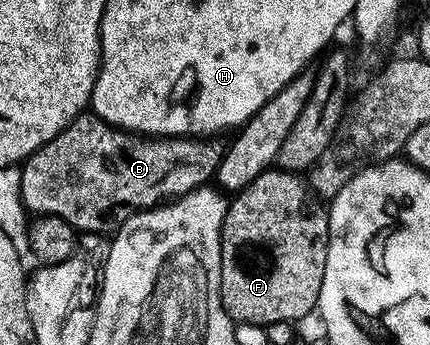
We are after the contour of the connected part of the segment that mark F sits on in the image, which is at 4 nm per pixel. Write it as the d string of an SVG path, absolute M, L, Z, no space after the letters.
M271 169L264 172L252 185L245 187L243 191L237 192L236 198L230 203L230 212L226 214L223 240L238 239L238 243L227 242L222 248L222 304L228 313L228 317L235 324L244 326L258 326L265 329L273 329L277 323L298 323L311 314L317 312L320 293L324 289L324 273L328 269L328 249L330 248L330 213L329 210L317 198L312 197L312 192L307 180L301 174L281 169Z

